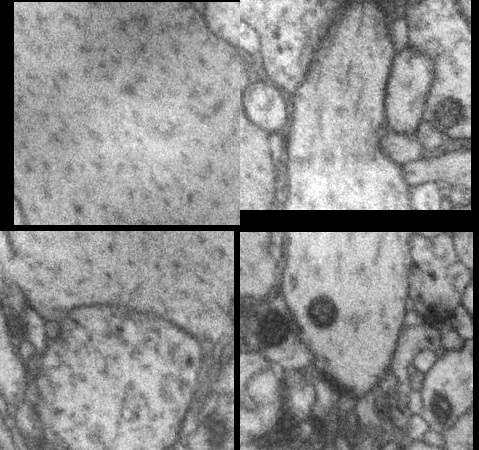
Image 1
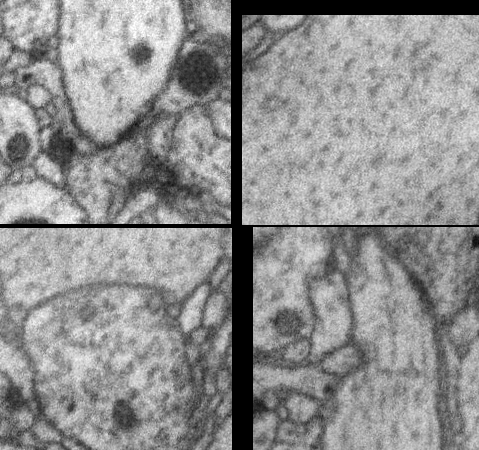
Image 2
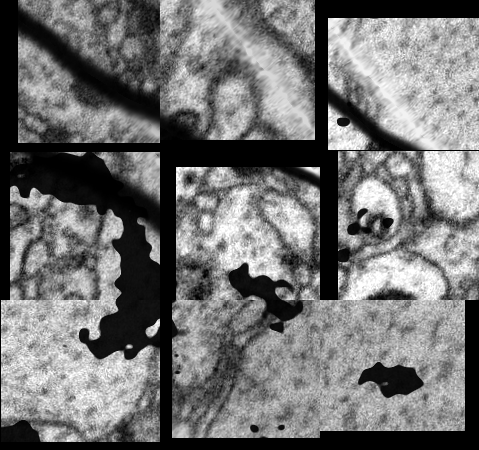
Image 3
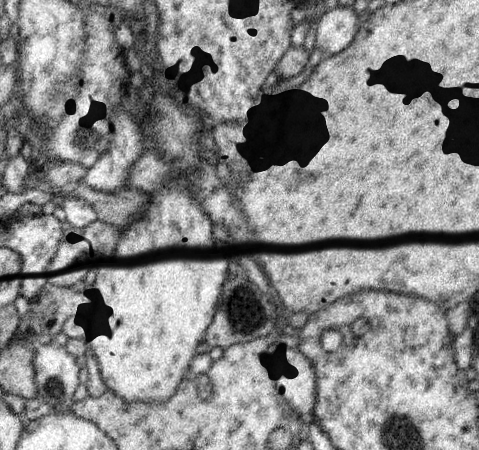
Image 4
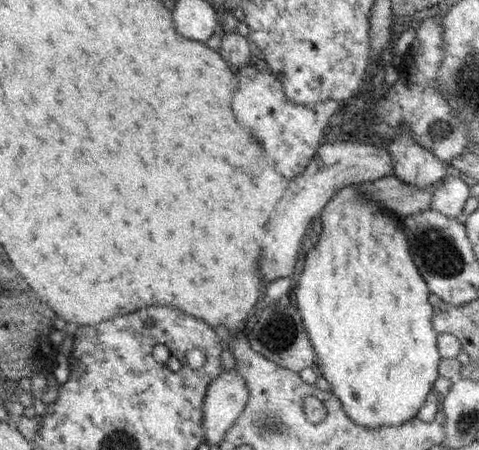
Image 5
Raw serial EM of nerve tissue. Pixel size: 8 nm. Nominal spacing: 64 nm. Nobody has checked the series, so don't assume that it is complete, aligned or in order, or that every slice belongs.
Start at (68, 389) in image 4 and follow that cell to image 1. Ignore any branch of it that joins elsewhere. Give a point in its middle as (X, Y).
(451, 385)

